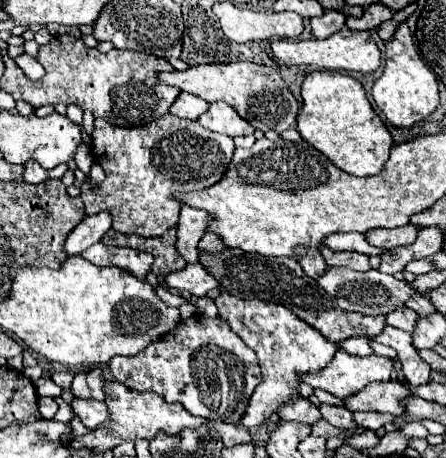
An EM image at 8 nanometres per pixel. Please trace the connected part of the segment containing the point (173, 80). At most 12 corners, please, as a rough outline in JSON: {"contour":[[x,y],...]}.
{"contour":[[196,65],[160,81],[226,101],[260,131],[296,127],[298,101],[276,69]]}

